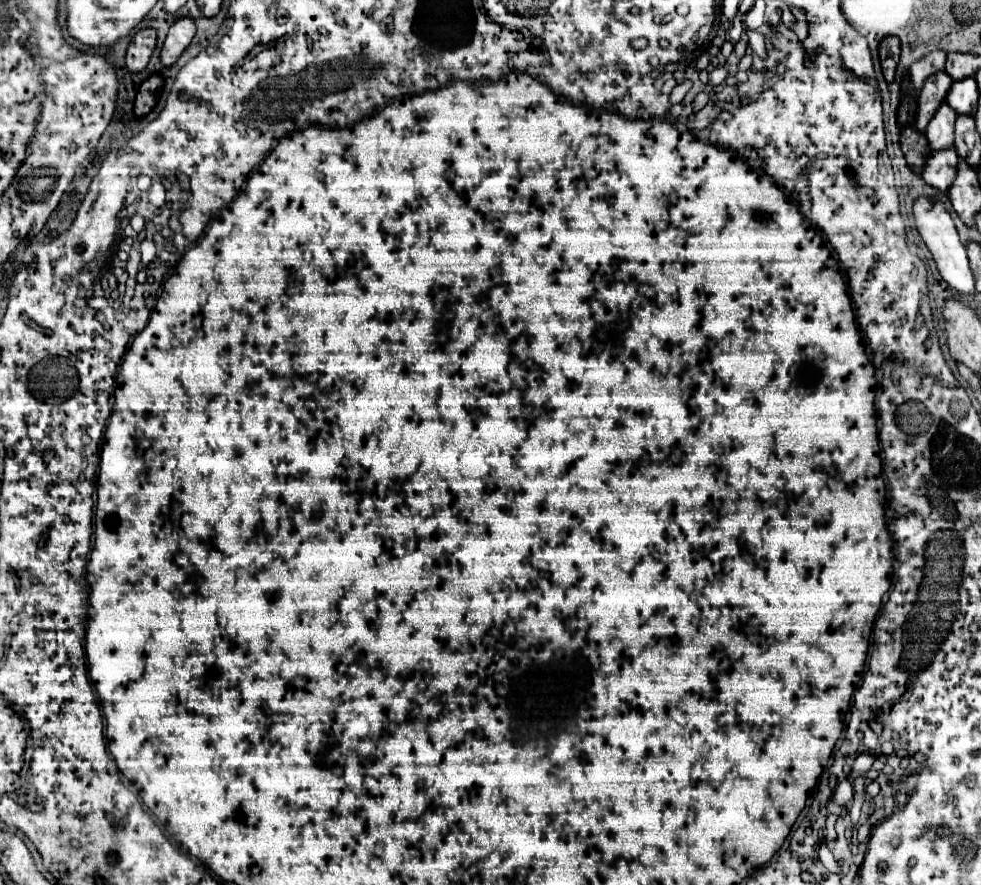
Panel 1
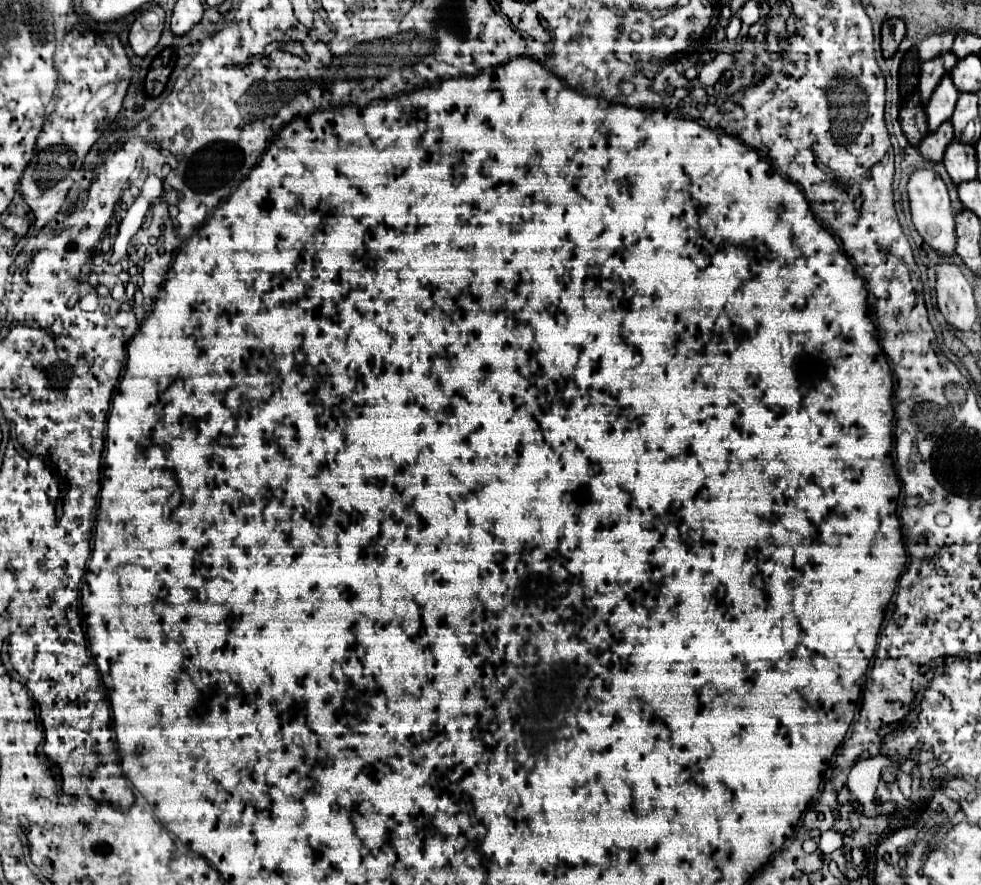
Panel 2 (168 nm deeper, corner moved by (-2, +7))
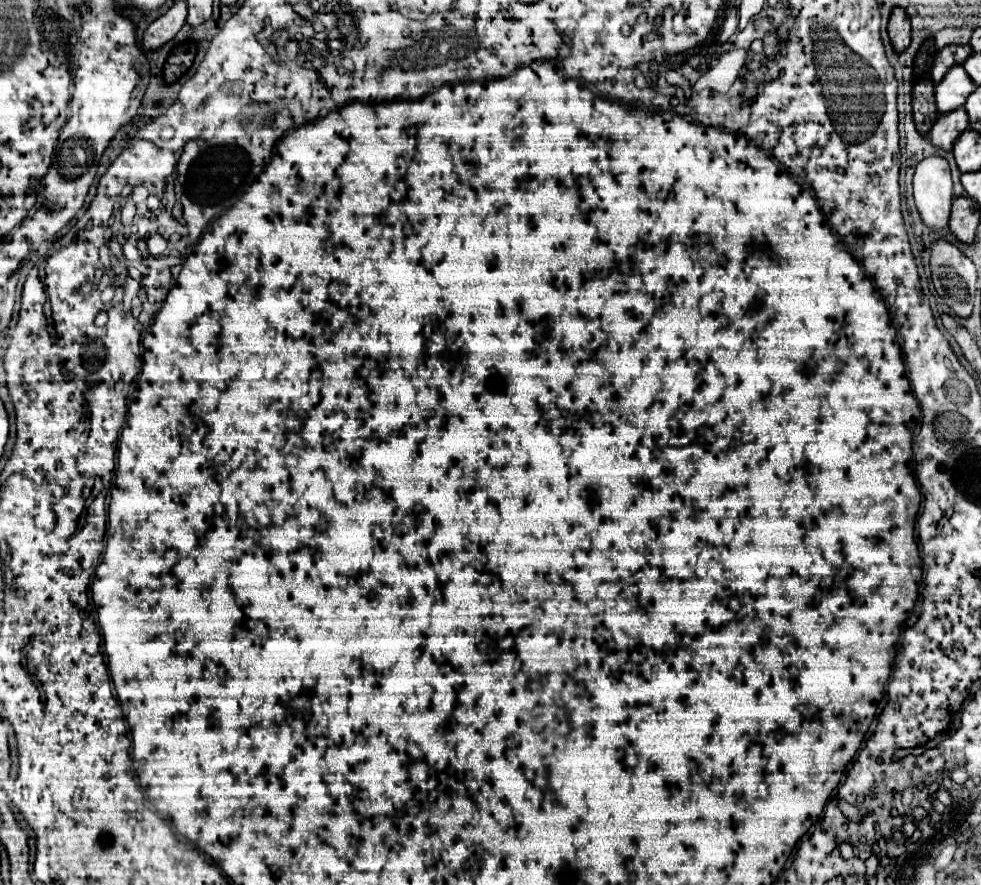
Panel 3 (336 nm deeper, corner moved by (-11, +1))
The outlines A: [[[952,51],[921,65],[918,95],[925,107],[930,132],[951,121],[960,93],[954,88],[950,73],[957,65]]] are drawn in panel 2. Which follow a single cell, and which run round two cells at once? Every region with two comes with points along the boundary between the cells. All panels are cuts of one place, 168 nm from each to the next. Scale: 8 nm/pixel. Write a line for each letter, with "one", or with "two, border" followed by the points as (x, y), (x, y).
A: two, border (949, 74), (947, 73), (938, 82), (927, 103), (923, 106)

